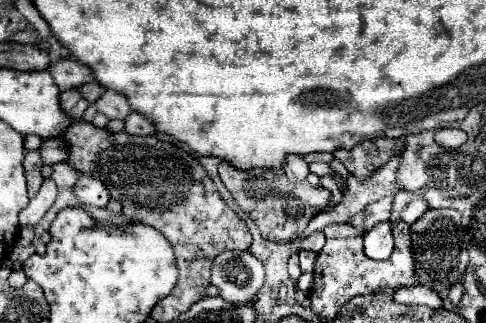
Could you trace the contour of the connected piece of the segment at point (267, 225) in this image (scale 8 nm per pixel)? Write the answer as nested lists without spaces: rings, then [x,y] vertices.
[[[222,161],[218,165],[218,173],[222,183],[232,193],[234,201],[242,207],[244,213],[248,213],[254,219],[260,233],[274,243],[286,243],[290,239],[296,239],[300,233],[304,233],[310,219],[316,213],[320,213],[330,201],[330,191],[326,191],[324,187],[312,187],[308,181],[292,183],[284,177],[282,169],[246,169],[244,171]]]

